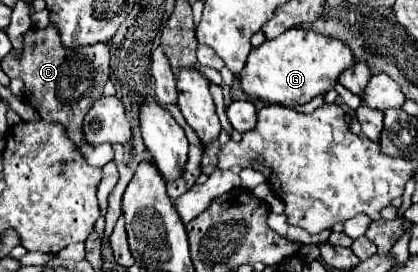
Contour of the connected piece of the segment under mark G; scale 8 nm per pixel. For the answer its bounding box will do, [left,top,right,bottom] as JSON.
[240,28,356,108]

